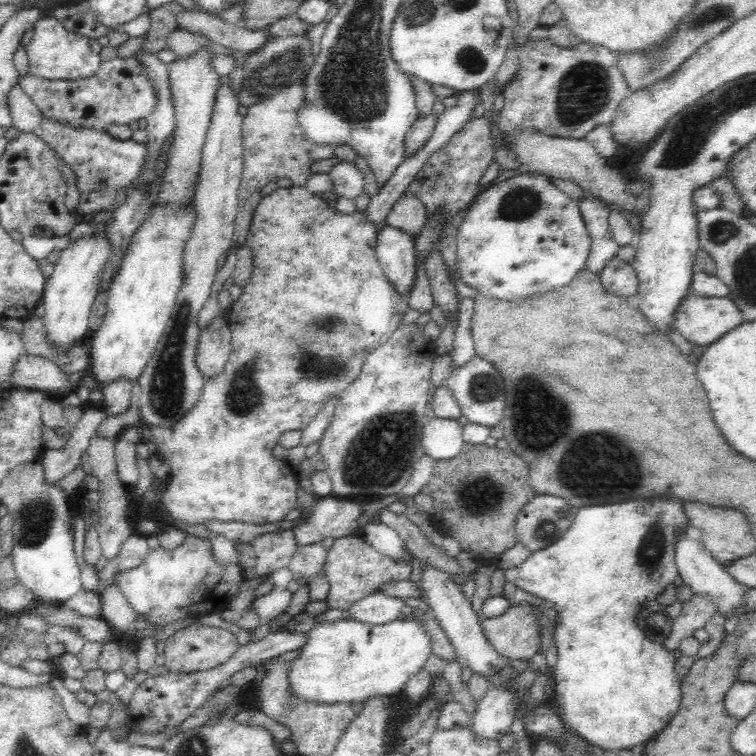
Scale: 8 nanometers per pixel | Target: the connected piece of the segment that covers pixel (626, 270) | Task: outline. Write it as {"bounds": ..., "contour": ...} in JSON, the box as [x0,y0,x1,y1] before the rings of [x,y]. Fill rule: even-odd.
{"bounds":[597,254,639,297],"contour":[[[617,254],[608,260],[604,268],[597,273],[606,292],[621,297],[628,297],[637,293],[639,280],[632,262],[624,261]]]}

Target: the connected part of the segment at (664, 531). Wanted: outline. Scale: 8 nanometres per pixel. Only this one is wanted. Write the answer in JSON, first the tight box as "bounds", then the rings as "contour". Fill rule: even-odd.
{"bounds":[506,498,690,750],"contour":[[[648,498],[648,500],[630,500],[630,502],[620,502],[620,504],[604,504],[604,506],[584,506],[577,508],[574,523],[564,532],[554,544],[546,546],[541,550],[531,552],[516,565],[514,568],[506,569],[506,581],[511,582],[520,590],[539,598],[540,600],[551,602],[556,611],[555,625],[551,630],[553,649],[556,650],[556,665],[549,670],[550,684],[554,689],[554,704],[562,708],[561,717],[572,730],[584,737],[591,745],[599,746],[604,750],[608,749],[634,749],[634,747],[648,742],[658,731],[665,727],[665,724],[671,720],[681,701],[680,678],[674,672],[676,662],[680,660],[684,653],[679,649],[667,651],[667,648],[655,644],[646,634],[644,629],[636,623],[637,614],[646,608],[648,602],[657,600],[661,593],[678,578],[679,572],[675,564],[676,535],[686,532],[690,527],[689,518],[686,517],[684,505],[680,498]]]}

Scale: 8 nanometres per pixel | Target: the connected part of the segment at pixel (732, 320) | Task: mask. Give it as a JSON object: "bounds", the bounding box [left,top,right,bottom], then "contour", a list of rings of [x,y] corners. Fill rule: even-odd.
{"bounds":[673,291,744,347],"contour":[[[688,291],[683,296],[683,299],[680,299],[676,310],[674,310],[673,326],[692,344],[699,344],[705,347],[724,336],[729,330],[742,324],[742,322],[744,322],[742,313],[740,313],[734,301],[730,300],[727,296],[705,297]]]}

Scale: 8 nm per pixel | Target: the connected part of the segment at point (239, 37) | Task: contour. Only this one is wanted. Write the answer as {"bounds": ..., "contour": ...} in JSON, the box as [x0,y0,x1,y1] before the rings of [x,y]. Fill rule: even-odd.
{"bounds":[178,9,270,56],"contour":[[[186,9],[178,14],[178,26],[188,32],[206,36],[236,52],[238,56],[259,52],[270,40],[266,28],[252,30],[224,22],[213,15]]]}

